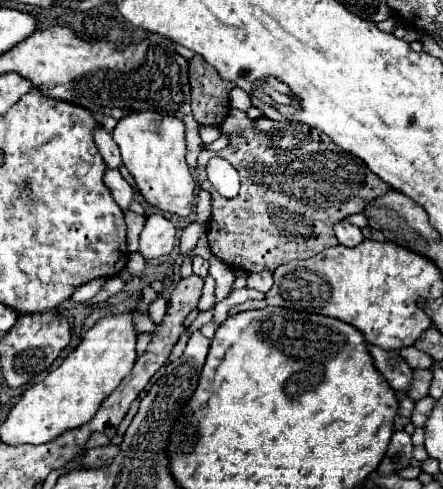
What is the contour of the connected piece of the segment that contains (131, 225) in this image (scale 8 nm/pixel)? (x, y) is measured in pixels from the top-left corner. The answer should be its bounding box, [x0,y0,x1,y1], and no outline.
[125,211,147,253]

